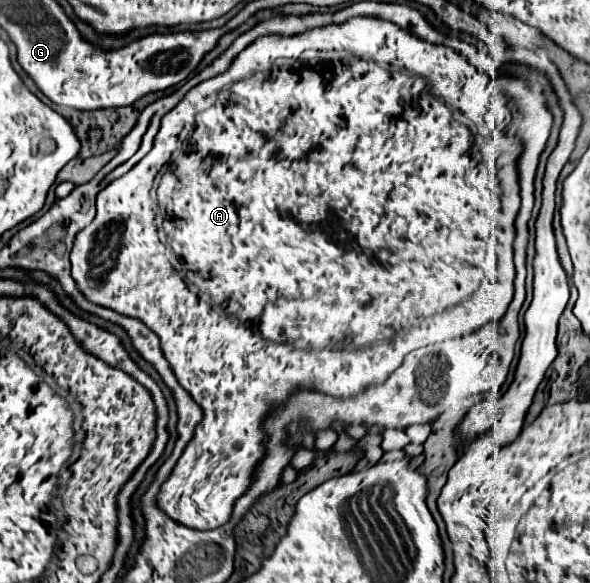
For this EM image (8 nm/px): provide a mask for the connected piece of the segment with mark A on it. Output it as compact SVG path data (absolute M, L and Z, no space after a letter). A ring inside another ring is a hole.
M355 17L355 19L349 19L349 21L345 21L345 25L335 25L335 27L321 27L321 29L313 29L313 31L311 31L311 33L305 33L305 35L299 35L299 37L273 37L273 35L267 35L267 37L261 37L261 39L257 39L257 41L255 41L255 43L251 43L251 45L249 45L249 47L247 47L247 49L245 49L245 51L243 51L243 53L241 53L241 55L239 55L239 57L237 57L237 59L235 59L235 61L233 61L233 67L229 67L229 71L227 71L227 73L225 73L225 75L219 75L219 77L217 77L217 79L209 79L209 81L203 81L203 83L201 83L201 85L197 85L197 87L193 87L193 89L191 89L191 91L189 91L189 93L187 93L187 95L185 95L185 99L183 99L183 101L181 101L181 103L179 103L179 105L177 105L177 107L175 107L175 109L173 109L173 111L169 111L169 113L167 113L167 115L165 115L165 117L163 117L163 118L162 118L162 120L161 120L161 126L160 126L160 129L159 129L159 131L158 131L158 133L157 133L157 135L156 135L156 136L155 136L155 139L154 139L154 143L153 143L153 149L151 149L151 151L149 151L149 153L147 153L147 155L145 155L145 157L143 157L143 159L141 159L141 161L139 161L139 163L137 163L137 165L135 165L135 167L133 167L133 169L131 169L131 171L129 171L129 173L127 173L127 175L123 175L123 177L121 177L121 179L115 179L115 181L113 181L113 183L111 183L111 185L107 185L107 187L105 187L105 189L103 189L103 191L101 191L101 193L99 193L99 195L97 195L97 217L95 217L95 219L93 219L93 223L91 223L91 225L89 225L89 227L85 227L85 229L83 229L83 231L81 231L81 233L79 233L79 235L77 235L77 239L75 239L75 247L73 247L73 251L71 251L71 277L73 277L73 281L75 281L75 285L77 285L77 289L79 289L79 291L81 291L81 293L83 293L83 295L85 295L85 299L89 299L89 301L91 301L91 303L95 303L95 305L101 305L101 307L107 307L107 309L111 309L111 311L115 311L115 313L119 313L119 315L127 315L127 317L133 317L133 319L139 319L139 321L141 321L141 323L143 323L143 325L145 325L145 327L149 327L149 329L151 329L151 333L153 333L153 335L157 335L157 343L159 343L159 347L160 347L160 341L161 341L161 359L163 359L163 363L161 363L161 365L159 365L159 371L157 371L157 373L159 373L159 375L161 375L161 379L163 379L163 383L165 383L165 385L167 385L167 387L169 387L169 389L171 389L171 393L173 393L173 399L175 399L175 405L177 405L177 417L179 417L179 421L177 421L177 433L179 433L179 437L177 437L177 441L175 441L175 447L173 447L173 451L183 451L183 449L185 449L185 451L183 451L183 455L181 455L181 457L179 457L179 461L177 461L177 463L175 463L175 467L169 467L169 463L165 463L165 467L159 467L159 469L157 469L157 475L155 475L155 479L153 479L153 481L151 481L151 485L149 485L149 487L147 487L147 489L145 489L145 493L143 493L143 495L141 495L141 497L139 497L139 507L141 507L141 511L143 511L143 517L145 517L145 541L143 541L143 545L141 545L141 549L139 549L139 551L141 551L141 553L143 553L143 555L145 555L145 557L179 557L179 559L181 559L181 555L185 555L185 553L187 553L187 551L189 551L189 549L193 549L193 547L195 547L195 539L197 539L197 535L195 535L195 533L193 533L193 531L189 531L189 529L197 529L197 531L207 531L207 529L217 529L217 527L221 527L221 525L223 525L223 523L227 523L227 521L229 521L229 515L231 515L231 509L233 509L233 512L232 512L232 515L231 515L231 518L230 518L230 519L233 519L233 513L237 513L237 497L239 497L239 495L243 495L243 491L245 491L245 489L247 489L247 485L249 485L249 479L251 479L251 473L253 473L253 467L255 467L255 461L257 461L257 459L261 459L261 458L262 458L262 457L263 457L263 455L264 455L264 447L263 447L263 446L262 446L262 445L263 445L263 444L264 444L264 442L265 442L265 441L266 441L266 438L267 438L267 434L266 434L266 432L265 432L265 429L264 429L264 426L263 426L263 424L261 424L261 423L262 423L262 421L264 421L264 424L265 424L265 427L266 427L266 431L267 431L267 433L268 433L268 441L267 441L267 442L266 442L266 443L265 443L265 455L267 455L267 453L269 453L269 447L271 447L271 443L273 443L273 445L285 445L285 447L295 447L295 446L289 446L289 445L287 445L287 446L286 446L286 444L285 444L285 443L286 443L286 440L287 440L287 436L288 436L288 434L289 434L289 432L288 432L288 431L287 431L287 429L288 429L288 427L289 427L289 425L290 425L290 424L292 424L292 423L293 423L293 422L296 422L296 421L293 421L293 417L295 417L295 415L291 415L291 413L289 413L289 409L293 409L293 411L295 411L295 409L297 409L297 407L299 407L299 405L303 405L303 401L305 401L305 399L303 399L303 393L301 393L301 391L299 391L299 392L298 392L298 393L297 393L297 394L296 394L296 395L291 395L291 393L295 393L295 389L293 389L293 387L297 387L297 385L299 385L299 387L317 387L317 389L319 389L319 387L321 387L321 391L323 391L323 393L329 393L329 395L333 395L333 397L351 397L351 395L357 395L357 393L361 393L361 391L363 391L363 389L365 389L365 387L367 387L367 385L373 385L373 383L381 383L381 381L385 381L385 379L387 379L387 377L389 377L389 375L391 375L391 373L393 373L393 371L395 371L395 369L397 369L397 367L399 367L399 365L401 365L401 363L403 363L403 357L405 357L405 355L407 355L407 353L409 353L409 351L415 351L415 349L417 349L417 347L423 347L423 345L429 345L429 343L439 343L439 341L445 341L445 339L455 339L455 337L463 337L463 335L469 335L469 333L473 333L473 331L477 331L477 329L479 329L479 327L481 327L481 325L483 325L483 323L485 323L485 321L497 321L497 319L499 319L499 317L501 317L501 315L505 315L505 311L507 311L507 307L509 307L509 303L511 303L511 299L513 299L513 295L514 295L514 279L515 279L515 267L514 267L514 262L513 262L513 242L514 242L514 239L515 239L515 234L516 234L516 230L515 230L515 219L516 219L516 217L517 217L517 211L519 211L519 203L521 203L521 199L519 199L519 183L517 183L517 157L519 157L519 151L521 151L521 147L519 147L519 141L518 141L518 139L516 139L516 138L515 138L515 137L512 137L512 136L509 136L509 135L508 135L508 134L506 134L506 133L505 133L505 132L504 132L504 131L503 131L503 130L502 130L502 127L500 127L500 128L495 128L495 129L496 129L496 130L495 130L495 132L496 132L496 133L497 133L497 146L496 146L496 145L493 145L493 146L492 146L492 145L491 145L491 143L490 143L490 142L491 142L491 138L489 138L489 136L491 136L491 129L490 129L490 127L489 127L489 126L491 126L491 125L489 125L489 124L486 124L486 123L485 123L485 119L484 119L484 114L485 114L485 113L486 113L486 112L488 112L488 113L489 113L489 114L490 114L490 115L491 115L491 116L490 116L490 118L491 118L491 119L494 119L494 116L501 116L501 112L505 112L505 114L506 114L506 116L507 116L507 117L508 117L508 121L509 121L509 120L510 120L510 119L511 119L511 113L512 113L512 111L511 111L511 104L510 104L510 102L509 102L509 101L508 101L508 100L503 100L503 102L502 102L502 107L494 107L494 98L492 98L492 97L493 97L493 95L492 95L492 93L491 93L491 92L489 92L489 91L488 91L488 90L486 90L486 88L487 88L487 85L489 85L489 79L487 79L487 75L483 75L483 73L479 73L479 75L475 75L475 73L473 73L473 67L471 67L471 65L469 65L469 63L467 63L467 61L465 61L465 58L464 58L464 57L463 57L463 56L462 56L462 55L460 55L460 54L459 54L459 53L457 53L457 52L456 52L456 51L453 51L453 49L449 49L449 47L437 47L437 45L431 45L431 43L425 43L425 41L421 41L421 39L417 39L417 37L415 37L415 35L413 35L413 39L409 39L409 33L407 33L407 31L401 31L401 27L395 27L395 25L393 25L393 23L385 23L385 21L381 21L381 19L373 19L373 17ZM403 73L415 73L415 75L417 75L417 77L421 77L421 79L425 79L425 83L427 83L427 89L429 89L429 91L425 91L425 83L421 83L421 79L417 79L417 77L409 77L409 75L403 75ZM321 163L333 163L333 167L337 167L337 171L341 171L341 167L349 167L349 183L333 183L333 179L329 179L329 183L325 183L325 199L321 199ZM157 175L161 175L161 179L159 179L159 185L157 185L157 201L155 201L155 203L157 203L157 207L147 207L147 205L145 205L145 203L151 203L151 197L149 197L149 191L151 191L151 187L153 187L153 181L155 181L155 177L157 177ZM159 239L161 239L161 243L165 243L165 247L169 247L169 251L173 251L173 255L175 255L175 267L177 267L177 271L181 271L181 279L185 279L185 283L189 283L189 291L177 291L177 287L179 287L179 283L175 283L175 267L173 267L173 255L161 255L161 247L159 247L159 245L157 245L157 241L159 241ZM261 267L297 267L297 271L285 271L285 275L277 275L277 279L273 279L273 287L265 287L265 271L261 271ZM193 291L197 291L197 293L207 293L207 295L205 295L205 303L201 303L201 299L197 299L197 295L193 295ZM217 291L221 291L221 299L225 299L225 301L229 301L229 303L225 303L225 301L215 301L215 299L213 299L213 297L211 297L211 295L217 295ZM237 303L241 303L241 307L245 307L245 311L241 311L241 319L245 319L245 323L249 323L249 327L245 327L245 323L237 323L237 319L233 319L233 311L229 311L229 307L237 307ZM287 395L291 395L291 398L290 398L290 399L289 399L289 400L287 400L287 401L286 401L286 402L285 402L285 403L284 403L284 404L283 404L283 405L281 405L281 406L278 406L278 407L275 407L275 409L274 409L274 410L273 410L273 411L272 411L272 413L271 413L271 414L270 414L270 415L269 415L269 416L268 416L268 417L267 417L267 418L266 418L266 419L263 419L263 417L265 417L265 415L267 415L267 411L269 411L269 409L271 409L271 407L273 407L273 405L277 405L277 403L281 403L281 401L283 401L283 399L285 399L285 397L287 397ZM221 421L229 421L229 431L225 431L225 429L223 429L223 425L221 425ZM155 493L157 493L157 497L155 497L155 503L157 503L157 507L159 507L159 509L161 509L161 511L163 511L163 513L165 513L165 515L167 515L167 517L169 517L169 519L173 519L173 521L175 521L175 523L181 523L181 525L185 525L185 527L181 527L181 525L163 525L163 523L173 523L173 521L169 521L169 519L165 519L165 517L163 517L163 515L161 515L161 511L157 511L157 507L155 507L155 505L153 505L153 495L155 495Z

